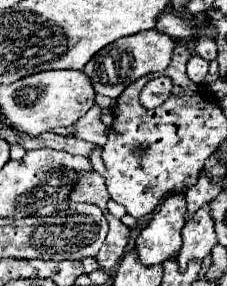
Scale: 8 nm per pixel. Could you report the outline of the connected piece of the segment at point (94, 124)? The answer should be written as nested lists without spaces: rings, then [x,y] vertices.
[[[92,106],[90,112],[80,118],[74,126],[76,126],[76,136],[82,138],[82,140],[88,140],[92,144],[98,144],[98,146],[104,146],[106,142],[106,126],[100,122],[100,106]]]

